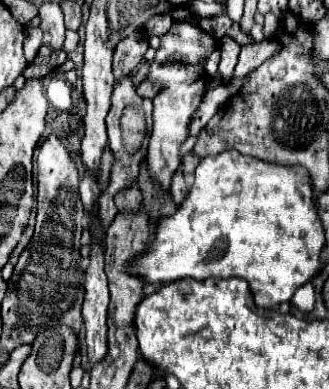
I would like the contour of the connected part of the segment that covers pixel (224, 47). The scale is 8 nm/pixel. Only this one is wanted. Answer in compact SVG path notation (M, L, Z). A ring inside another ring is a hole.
M224 36L220 40L220 50L222 50L222 60L220 60L220 74L222 74L222 84L228 84L234 76L234 68L236 68L236 62L238 62L238 54L240 54L240 46L230 38L230 36Z

